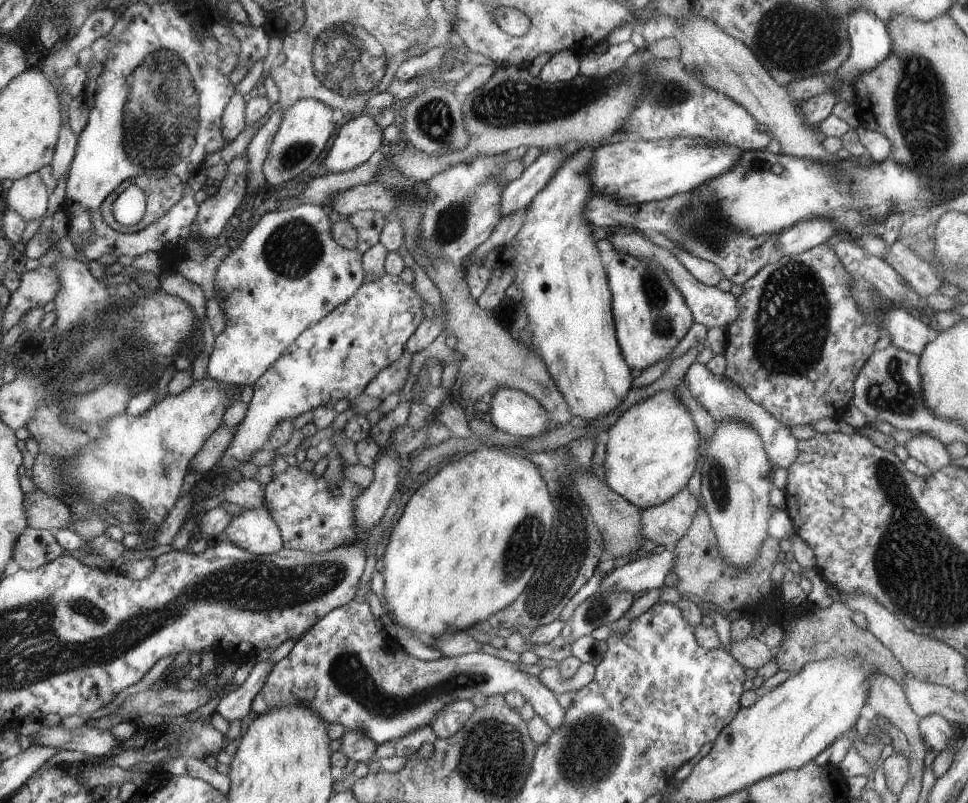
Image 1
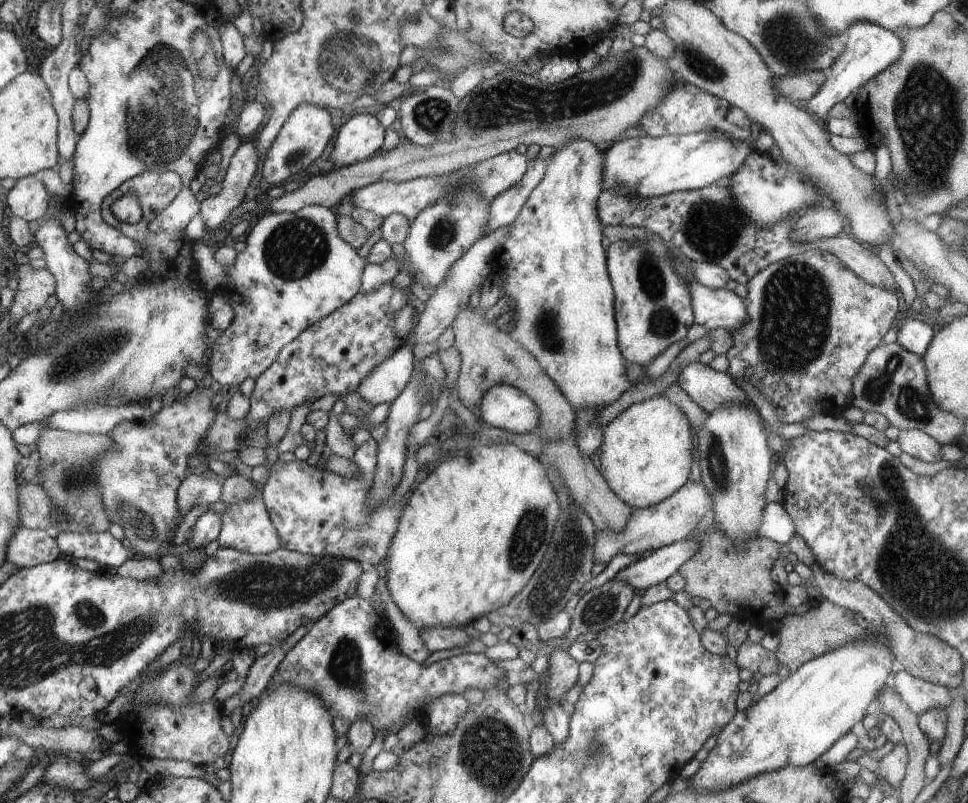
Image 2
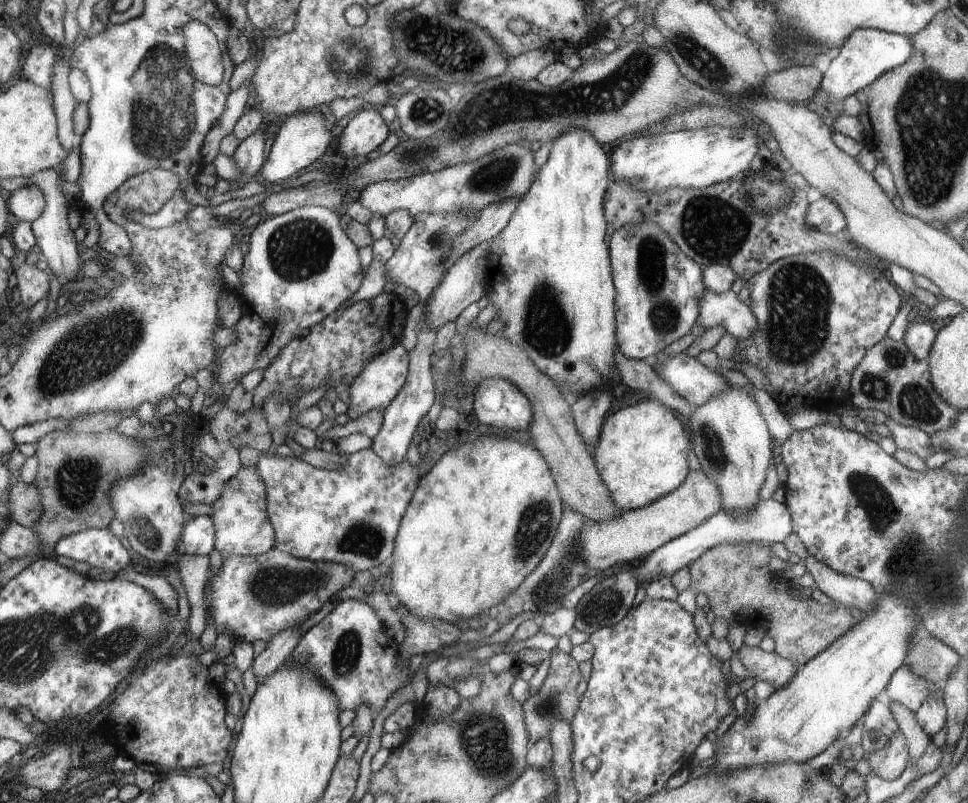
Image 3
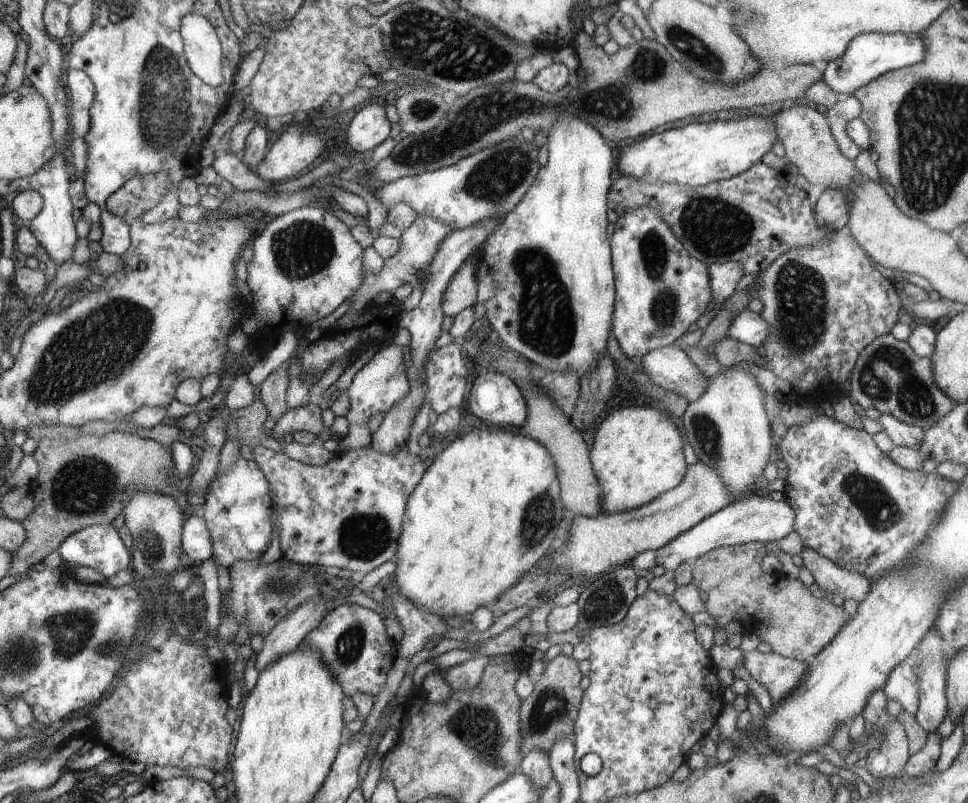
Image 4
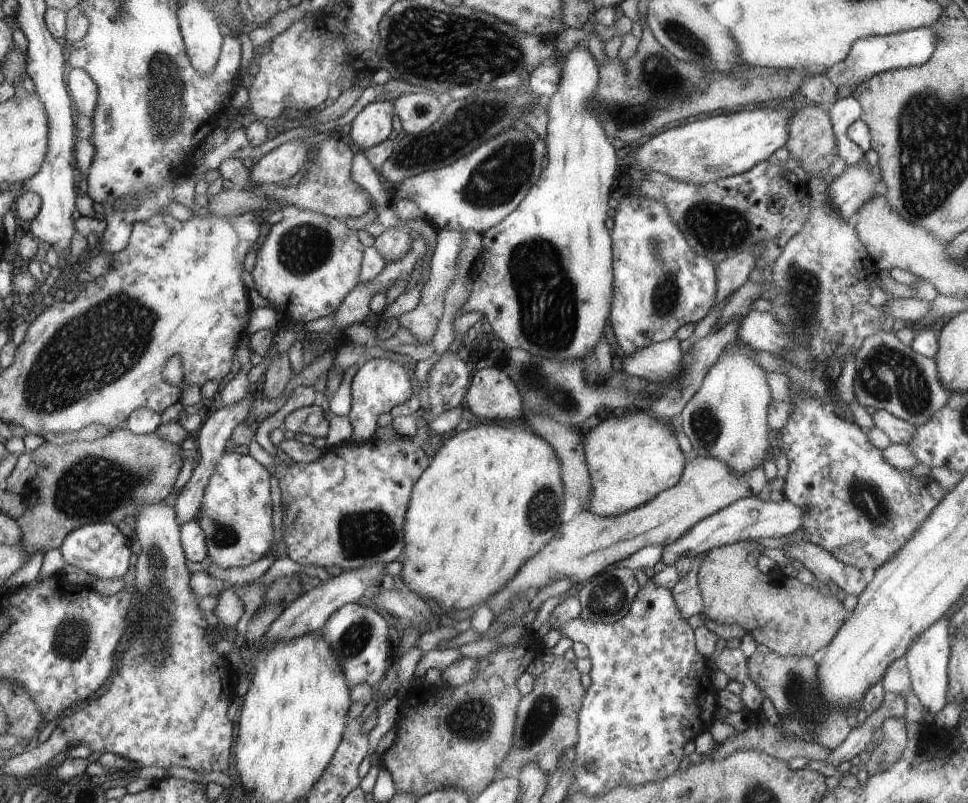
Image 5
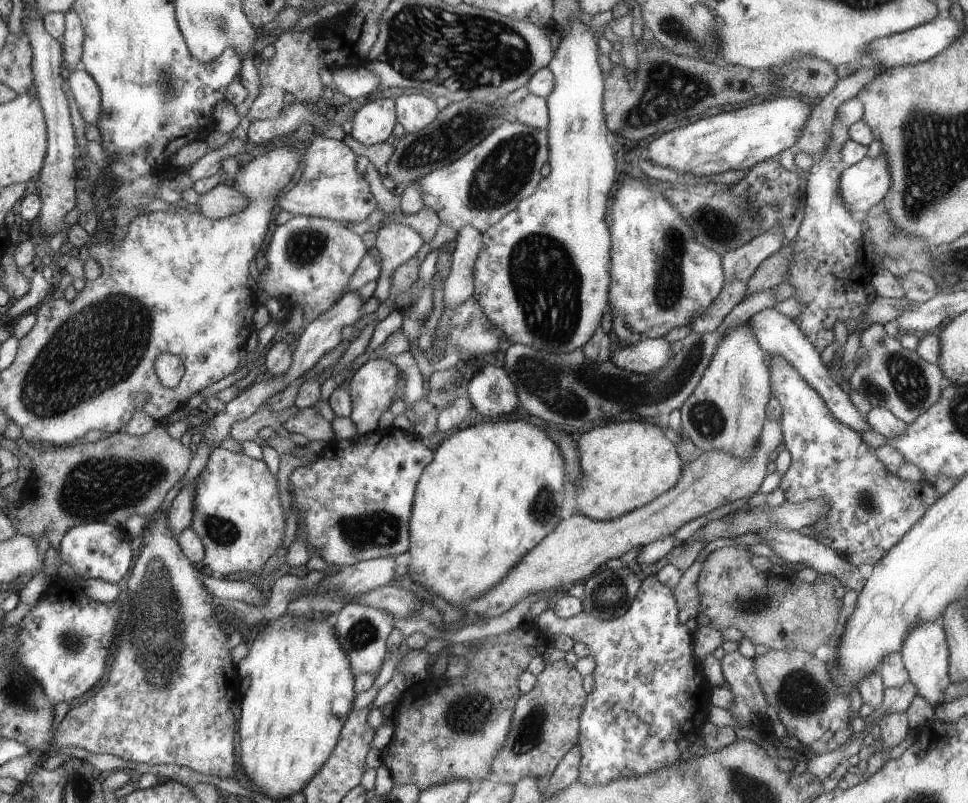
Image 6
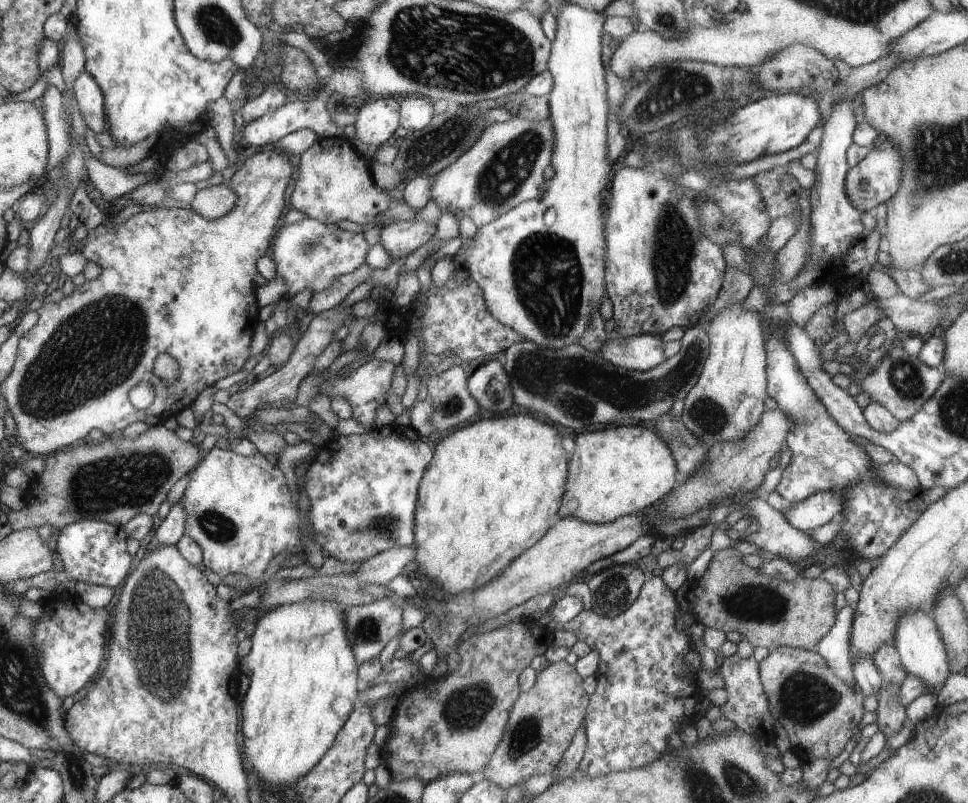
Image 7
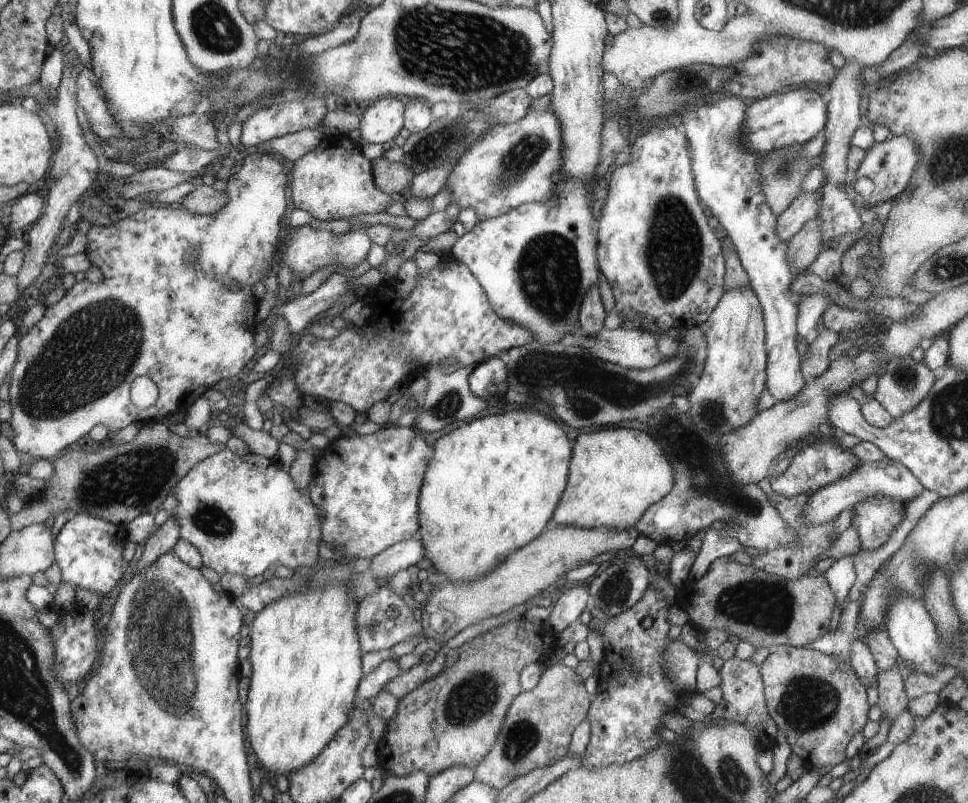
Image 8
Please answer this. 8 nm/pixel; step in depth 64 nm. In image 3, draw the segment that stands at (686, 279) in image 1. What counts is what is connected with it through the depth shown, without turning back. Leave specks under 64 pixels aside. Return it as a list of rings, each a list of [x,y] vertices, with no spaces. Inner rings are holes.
[[[732,290],[724,294],[708,291],[702,296],[698,325],[705,329],[724,326],[738,341],[750,340],[758,332],[758,318]]]

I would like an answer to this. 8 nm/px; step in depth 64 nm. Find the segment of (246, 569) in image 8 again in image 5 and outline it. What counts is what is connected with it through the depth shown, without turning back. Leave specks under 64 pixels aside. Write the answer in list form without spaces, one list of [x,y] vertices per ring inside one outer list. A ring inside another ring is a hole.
[[[226,451],[216,464],[216,470],[195,517],[206,536],[208,560],[222,569],[244,567],[254,564],[268,554],[274,540],[272,530],[272,484],[270,472],[253,457]]]

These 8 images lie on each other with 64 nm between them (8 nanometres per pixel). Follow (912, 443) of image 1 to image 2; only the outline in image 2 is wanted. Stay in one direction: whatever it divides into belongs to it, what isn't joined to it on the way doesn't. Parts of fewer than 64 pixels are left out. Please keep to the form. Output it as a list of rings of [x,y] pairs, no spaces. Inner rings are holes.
[[[900,429],[896,442],[900,445],[902,452],[917,460],[922,460],[926,463],[944,461],[940,460],[942,445],[924,432],[915,429]]]

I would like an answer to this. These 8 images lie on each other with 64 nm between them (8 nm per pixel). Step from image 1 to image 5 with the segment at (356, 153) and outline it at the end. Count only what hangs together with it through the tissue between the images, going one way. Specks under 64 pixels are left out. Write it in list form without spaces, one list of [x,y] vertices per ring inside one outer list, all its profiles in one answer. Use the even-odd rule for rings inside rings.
[[[385,97],[364,107],[352,120],[350,138],[354,145],[360,150],[366,150],[384,142],[392,132],[394,112],[395,109]]]

